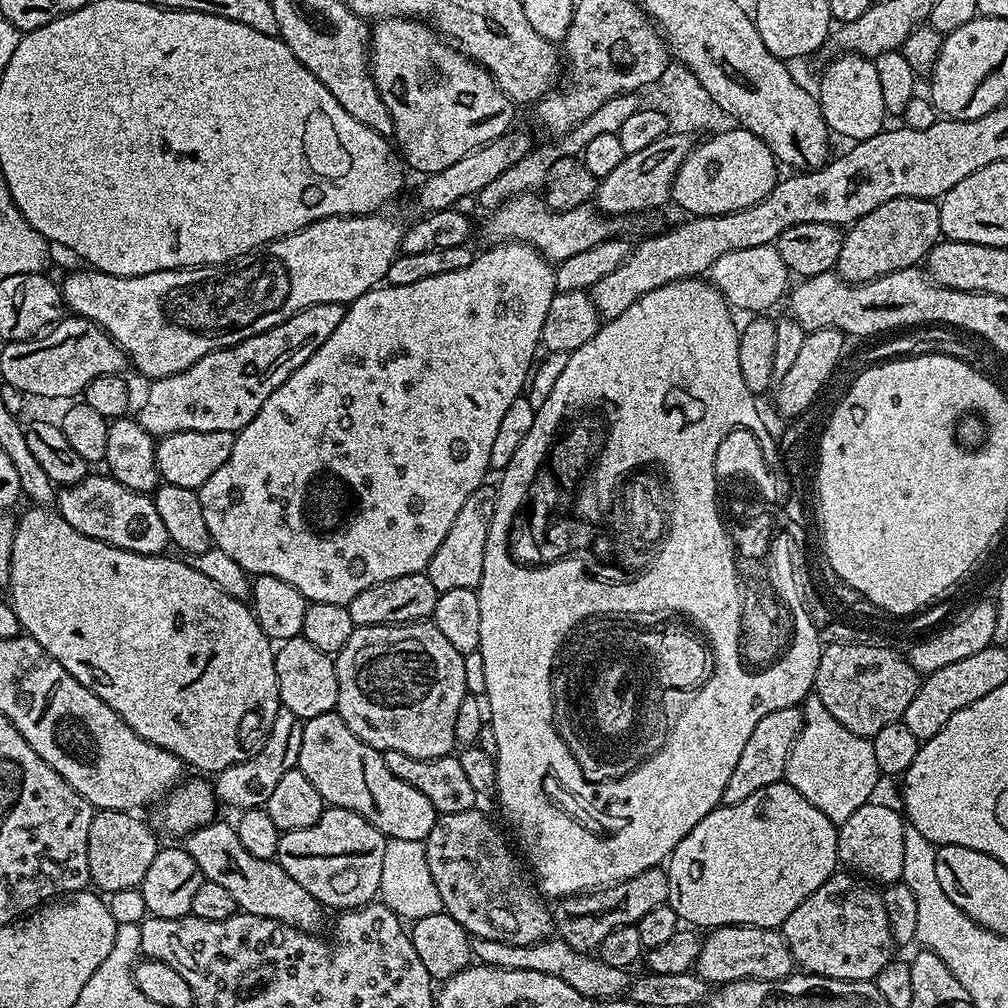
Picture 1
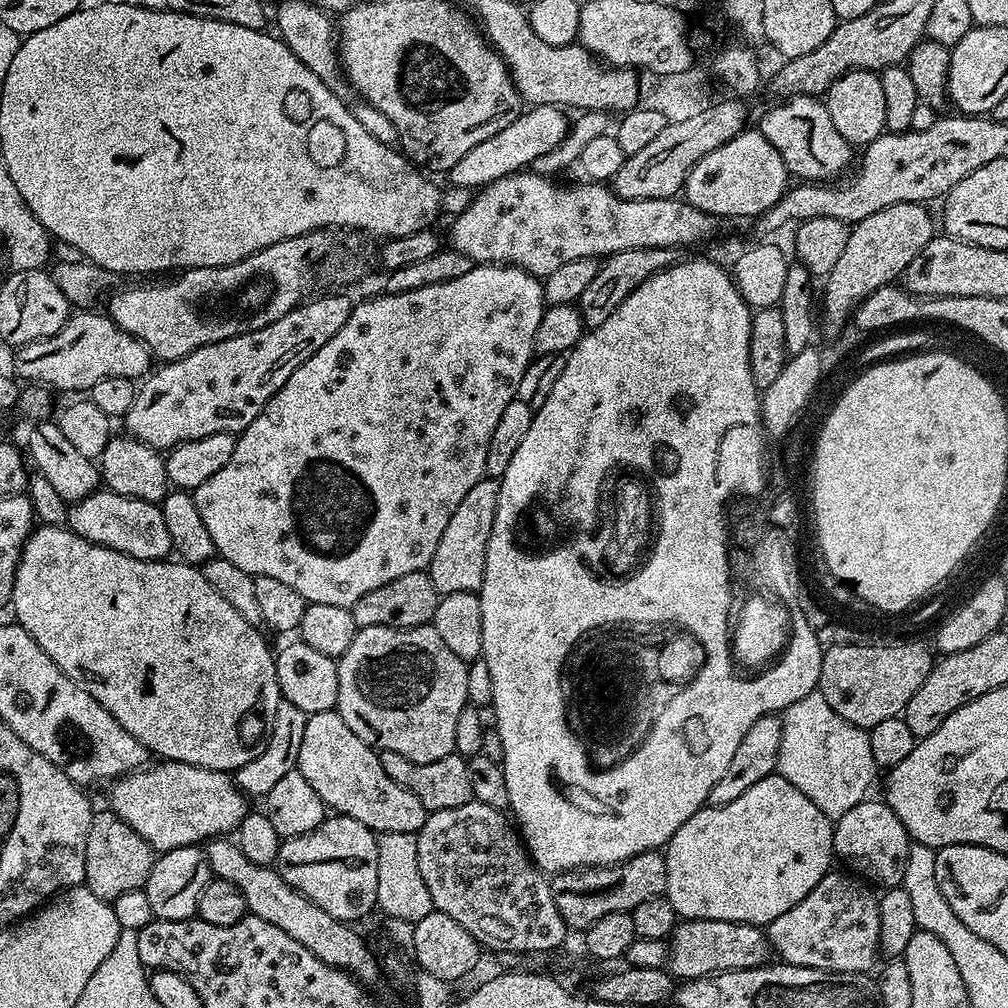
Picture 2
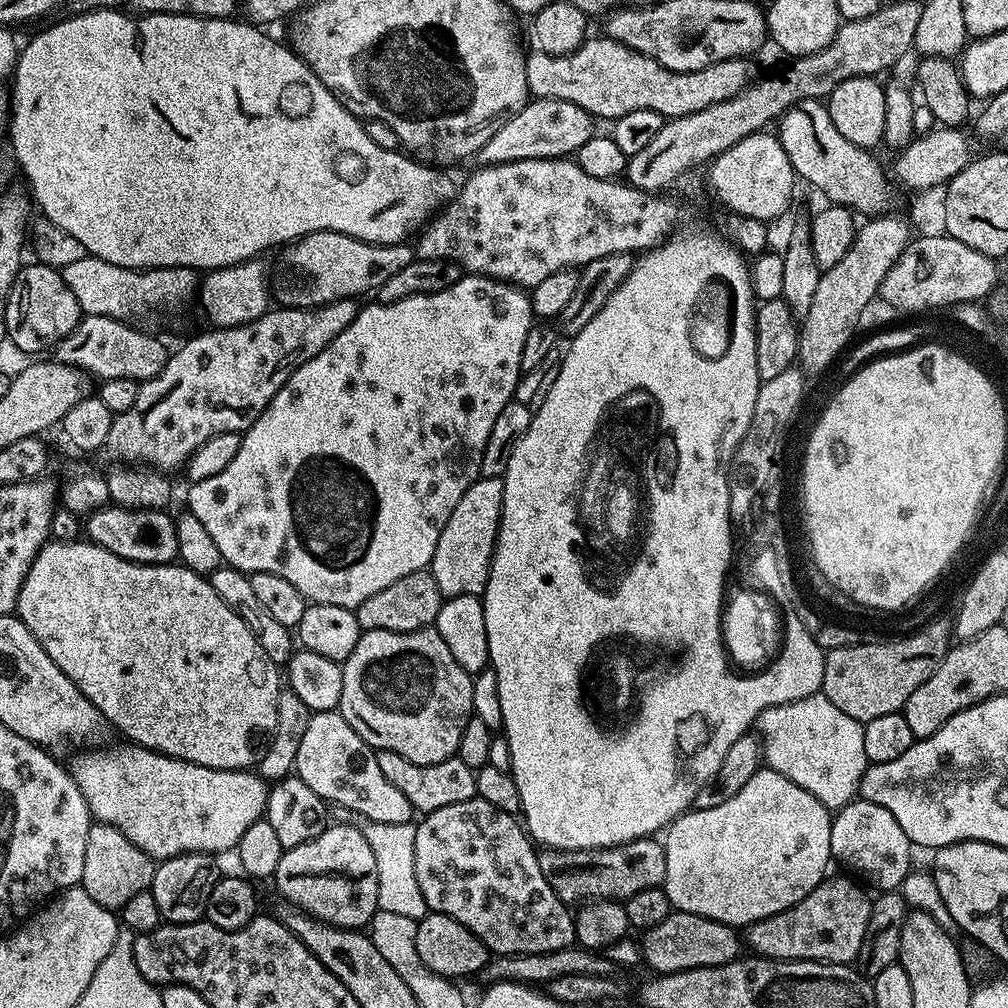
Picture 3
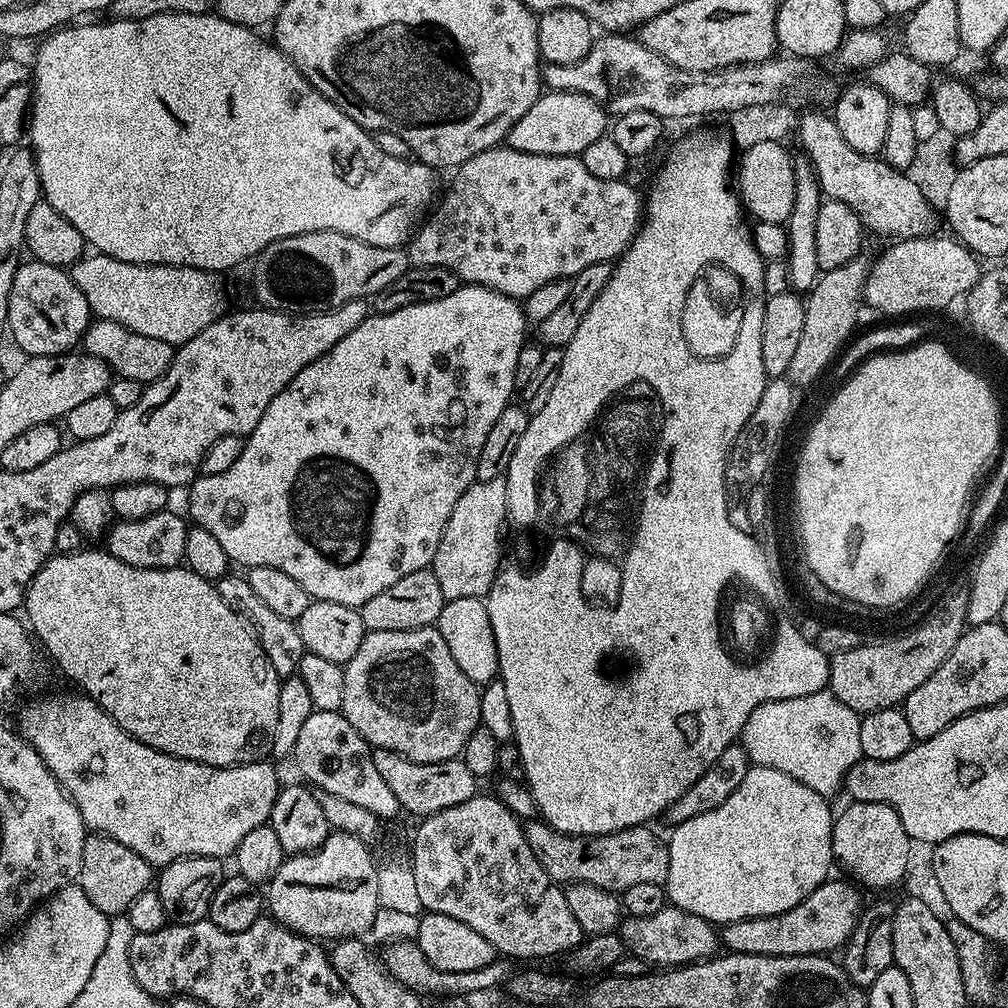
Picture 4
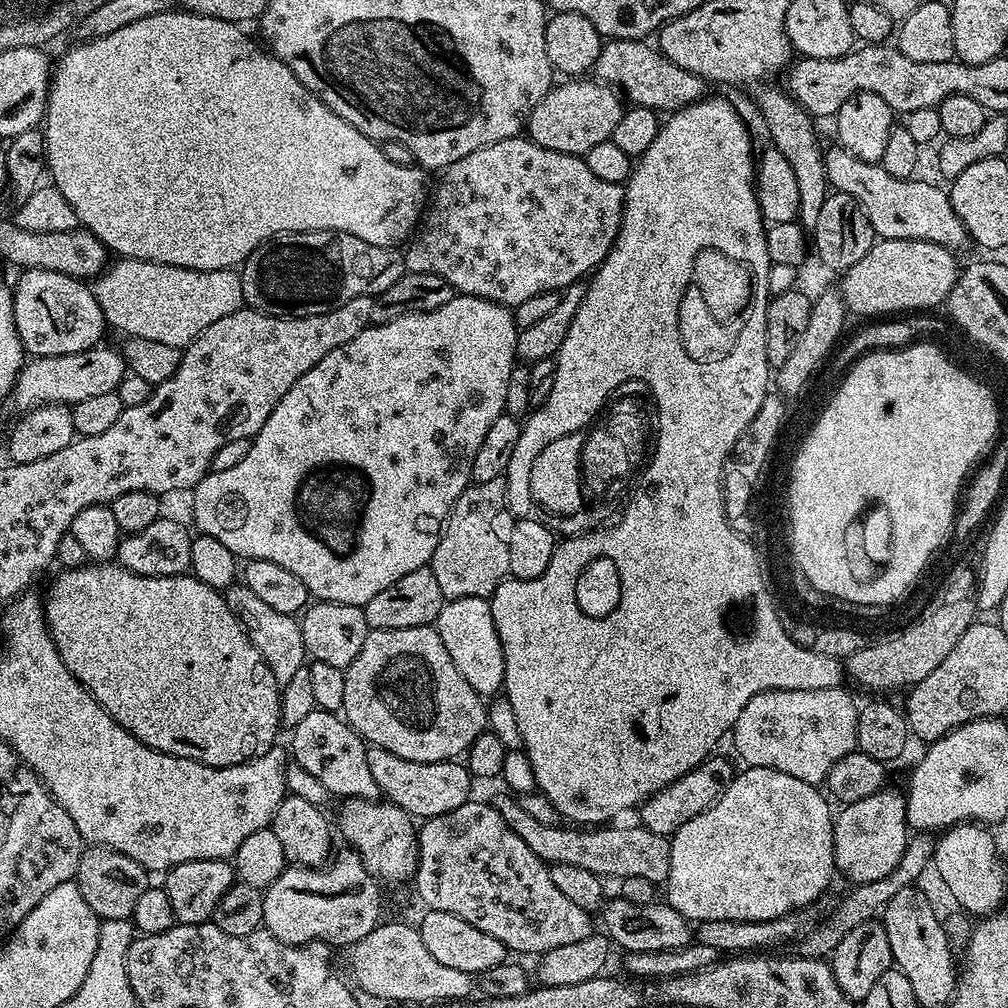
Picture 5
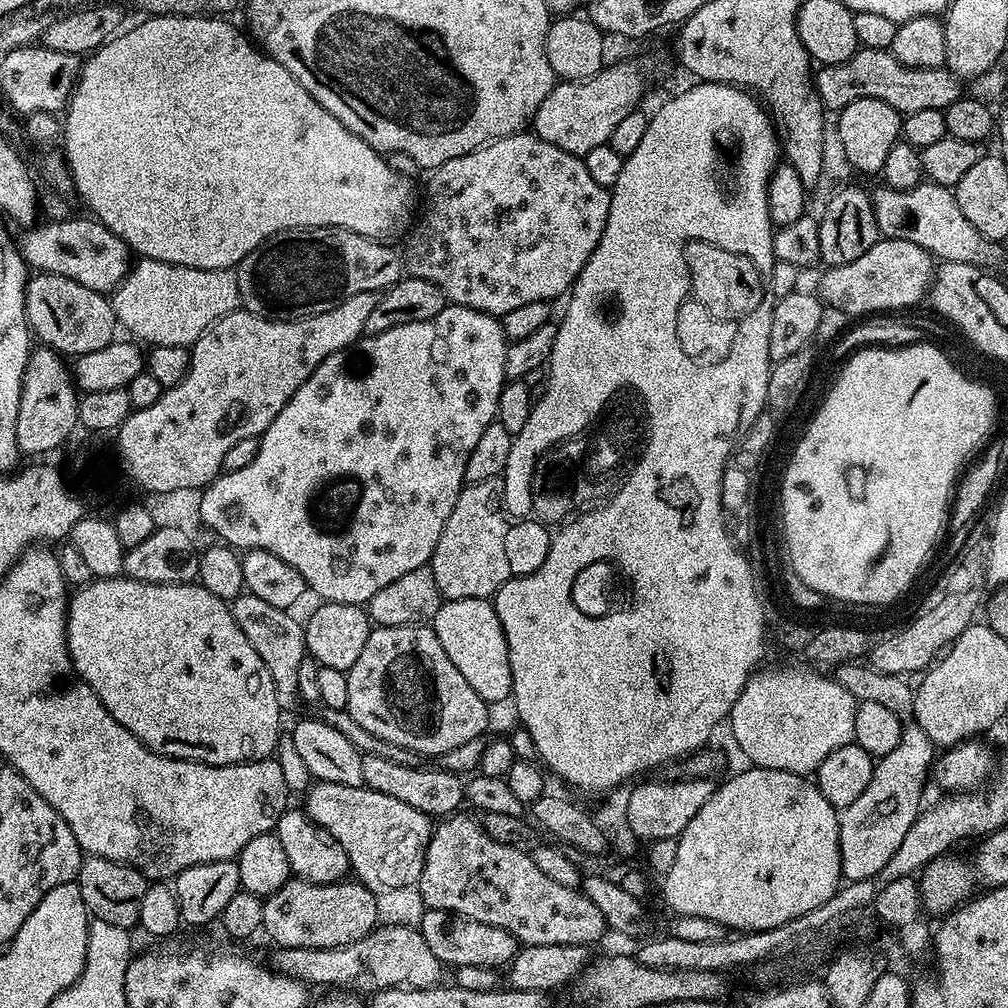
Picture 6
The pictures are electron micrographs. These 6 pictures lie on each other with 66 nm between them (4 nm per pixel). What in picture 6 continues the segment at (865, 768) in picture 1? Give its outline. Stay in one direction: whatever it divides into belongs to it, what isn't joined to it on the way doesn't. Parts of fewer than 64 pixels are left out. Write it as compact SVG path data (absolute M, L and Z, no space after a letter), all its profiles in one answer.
M784 668L782 670L760 670L753 673L751 679L748 680L746 686L739 695L737 702L731 708L731 714L728 719L728 726L732 728L732 736L740 748L741 752L749 759L748 762L753 767L760 767L764 769L786 770L787 772L798 773L806 776L815 773L818 765L823 762L826 757L836 749L840 749L844 745L854 742L854 714L856 713L856 705L858 701L848 692L842 688L833 678L820 676L814 672L808 672L800 668Z

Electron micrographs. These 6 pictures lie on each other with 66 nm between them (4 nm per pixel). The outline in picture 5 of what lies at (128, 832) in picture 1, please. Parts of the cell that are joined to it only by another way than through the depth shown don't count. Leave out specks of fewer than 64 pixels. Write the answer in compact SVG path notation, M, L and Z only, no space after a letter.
M88 846L80 853L78 870L74 877L78 890L82 890L82 898L86 898L86 906L94 910L101 920L131 917L138 898L150 886L150 874L134 858L126 858L124 852L113 848Z

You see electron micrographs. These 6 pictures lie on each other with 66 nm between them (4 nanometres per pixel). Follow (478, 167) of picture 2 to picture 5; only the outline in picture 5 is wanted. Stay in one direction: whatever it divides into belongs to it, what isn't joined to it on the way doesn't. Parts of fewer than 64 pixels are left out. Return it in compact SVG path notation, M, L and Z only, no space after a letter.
M572 78L560 83L548 91L538 106L534 106L526 125L526 135L543 148L583 157L584 153L594 150L598 142L612 139L614 126L618 126L625 105L620 104L617 89L595 79Z

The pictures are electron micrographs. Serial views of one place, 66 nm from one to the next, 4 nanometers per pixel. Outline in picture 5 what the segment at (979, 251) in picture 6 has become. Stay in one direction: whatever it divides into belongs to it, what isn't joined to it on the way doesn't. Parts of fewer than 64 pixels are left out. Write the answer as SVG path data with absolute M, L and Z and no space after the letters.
M839 146L825 151L824 165L829 185L837 192L849 192L855 198L866 218L870 218L870 226L879 239L921 240L953 250L969 243L966 226L962 226L958 214L954 214L948 192L938 185L921 178L894 178L894 174L886 174L881 164L862 162L862 158L854 158Z

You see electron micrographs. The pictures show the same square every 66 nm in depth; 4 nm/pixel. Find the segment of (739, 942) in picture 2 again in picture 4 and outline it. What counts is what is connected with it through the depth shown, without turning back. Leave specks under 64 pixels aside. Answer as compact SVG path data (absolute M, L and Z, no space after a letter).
M665 906L658 910L658 914L621 919L618 935L631 955L657 969L680 968L684 964L694 964L697 960L707 960L718 952L717 925L675 906Z

